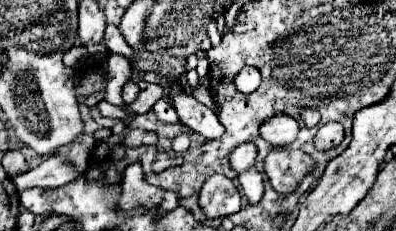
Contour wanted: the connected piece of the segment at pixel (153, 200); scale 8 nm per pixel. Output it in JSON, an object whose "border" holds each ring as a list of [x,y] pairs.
{"border":[[[133,163],[125,171],[125,179],[123,179],[123,185],[121,185],[121,195],[117,199],[117,209],[123,211],[123,213],[131,213],[137,207],[153,209],[161,203],[163,193],[165,193],[163,189],[159,189],[155,185],[149,185],[143,177],[141,165]]]}

